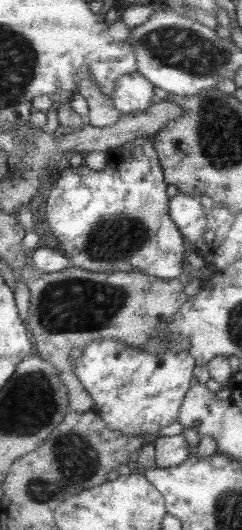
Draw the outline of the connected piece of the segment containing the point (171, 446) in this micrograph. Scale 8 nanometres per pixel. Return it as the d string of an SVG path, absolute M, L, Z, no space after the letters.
M182 433L152 439L156 445L157 467L181 466L190 456L190 443Z

